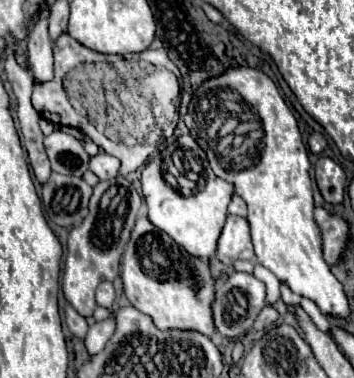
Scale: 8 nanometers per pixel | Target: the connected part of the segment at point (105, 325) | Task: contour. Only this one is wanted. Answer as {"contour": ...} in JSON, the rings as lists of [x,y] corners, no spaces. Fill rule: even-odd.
{"contour":[[[111,308],[109,318],[95,322],[89,328],[89,332],[85,336],[85,346],[87,346],[89,354],[97,354],[99,350],[103,350],[103,346],[107,344],[107,338],[111,338],[111,334],[115,332],[115,314],[117,314],[117,308]]]}

